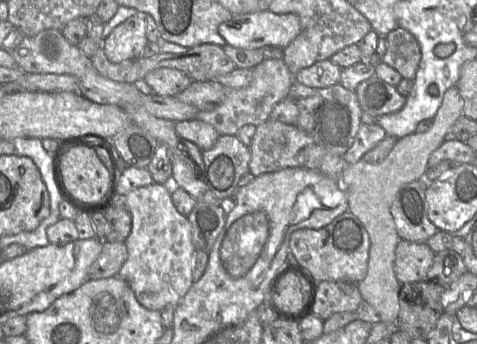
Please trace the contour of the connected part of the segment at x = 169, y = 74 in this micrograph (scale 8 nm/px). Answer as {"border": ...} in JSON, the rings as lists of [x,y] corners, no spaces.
{"border":[[[158,68],[150,71],[143,79],[155,95],[173,97],[184,91],[192,80],[175,68]]]}

